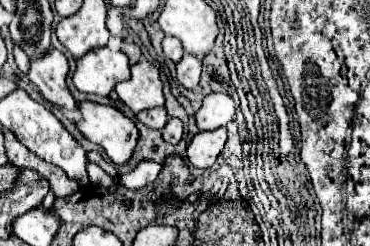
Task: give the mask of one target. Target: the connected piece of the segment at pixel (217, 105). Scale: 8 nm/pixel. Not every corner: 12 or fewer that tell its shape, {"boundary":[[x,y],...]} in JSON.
{"boundary":[[212,92],[196,112],[200,130],[216,130],[234,118],[234,100]]}

